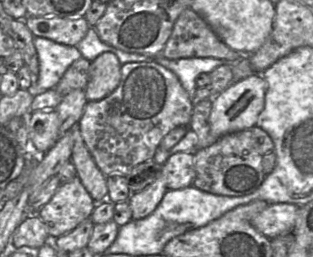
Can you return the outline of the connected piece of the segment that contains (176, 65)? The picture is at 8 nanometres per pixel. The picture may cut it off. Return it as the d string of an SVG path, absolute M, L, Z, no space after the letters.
M161 56L155 57L157 64L173 72L179 79L182 87L188 93L193 105L196 92L196 78L202 73L210 74L221 65L232 67L237 61L220 60L214 58L182 58L169 60Z

